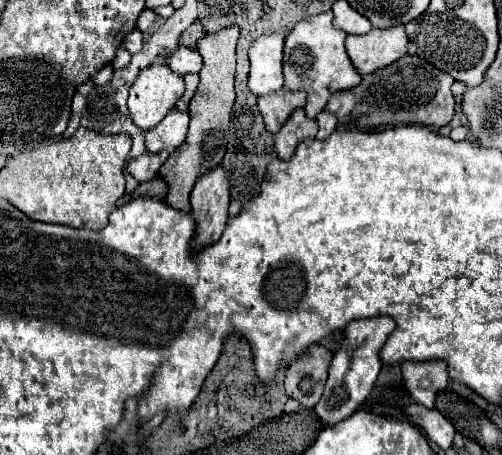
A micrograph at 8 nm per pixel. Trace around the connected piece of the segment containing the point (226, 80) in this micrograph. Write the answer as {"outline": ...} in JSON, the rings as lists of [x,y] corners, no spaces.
{"outline":[[[236,26],[224,28],[214,34],[206,34],[198,40],[198,52],[204,58],[204,66],[200,70],[200,84],[198,92],[190,102],[190,130],[186,136],[184,146],[174,150],[164,166],[158,170],[158,176],[168,184],[168,194],[164,202],[176,210],[186,212],[190,204],[190,192],[196,184],[196,180],[216,168],[226,152],[226,136],[228,136],[228,124],[230,114],[234,106],[234,68],[236,68],[236,42],[238,42],[240,30]]]}

